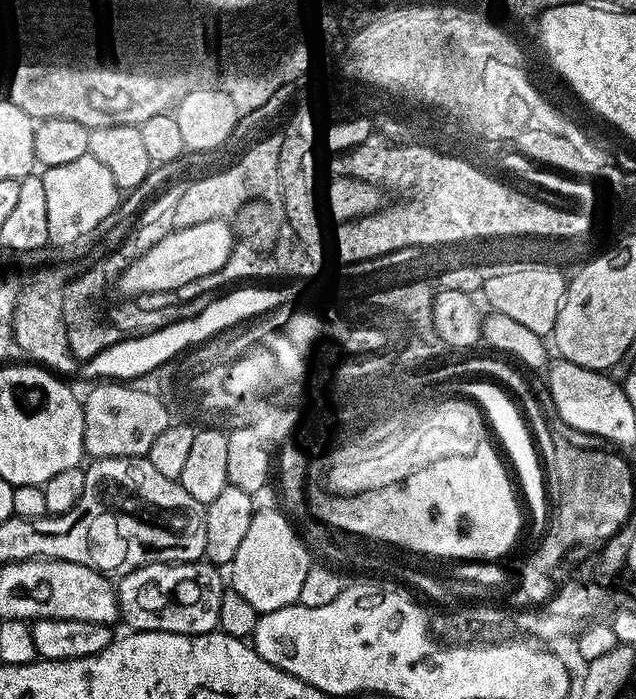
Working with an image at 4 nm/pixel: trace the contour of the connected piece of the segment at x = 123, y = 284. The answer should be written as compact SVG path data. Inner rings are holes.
M227 219L198 222L189 228L177 228L151 246L118 279L121 297L140 298L147 292L175 293L177 288L204 275L214 274L230 258L234 243L234 228Z

